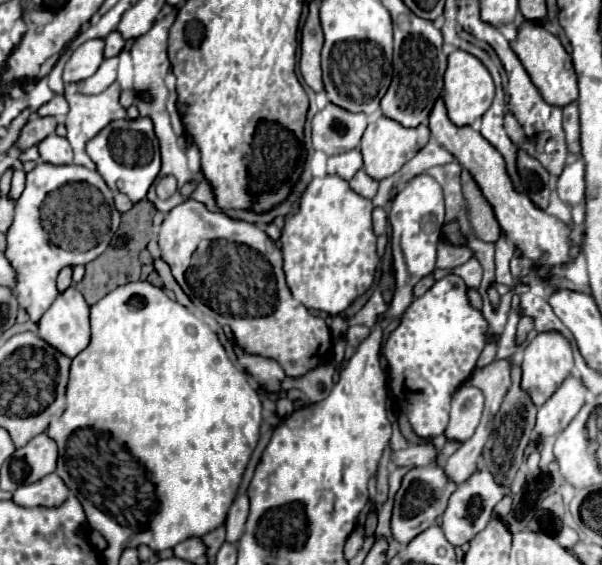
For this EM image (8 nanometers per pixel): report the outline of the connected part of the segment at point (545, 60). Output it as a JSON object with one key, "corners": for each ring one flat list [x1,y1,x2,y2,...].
{"corners":[[525,19,519,25,517,37,511,43,511,47,517,53,519,61,523,63,525,71,529,73,533,85,537,85,541,97,545,97,545,101,549,101,549,105,565,107,577,99,577,77,575,77,575,69,571,65,571,57,563,49,561,41,553,33,549,33,541,21]]}

